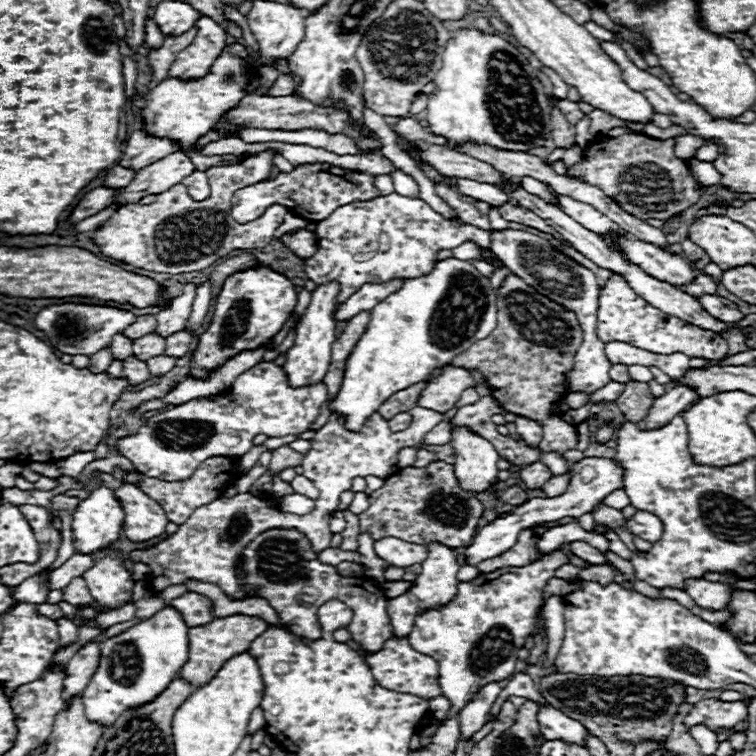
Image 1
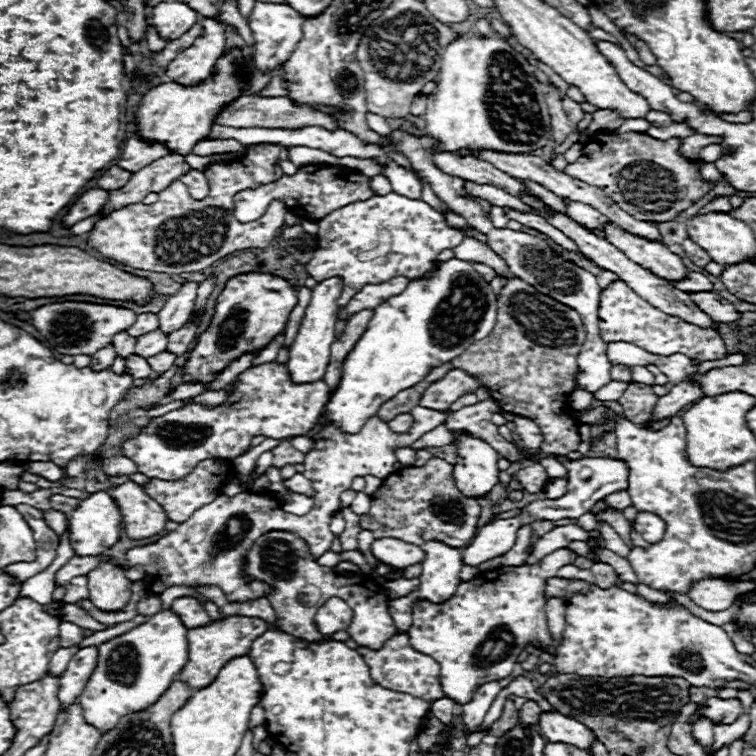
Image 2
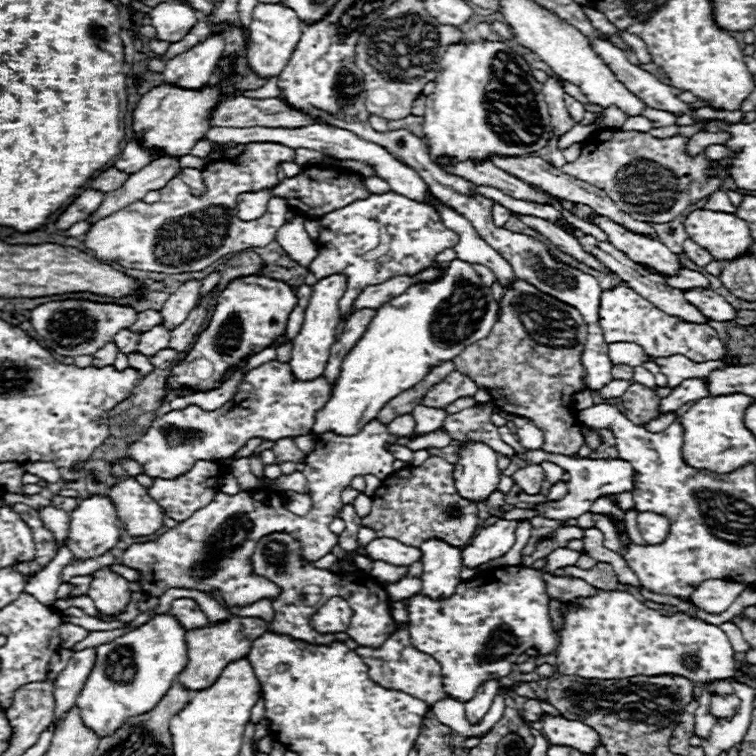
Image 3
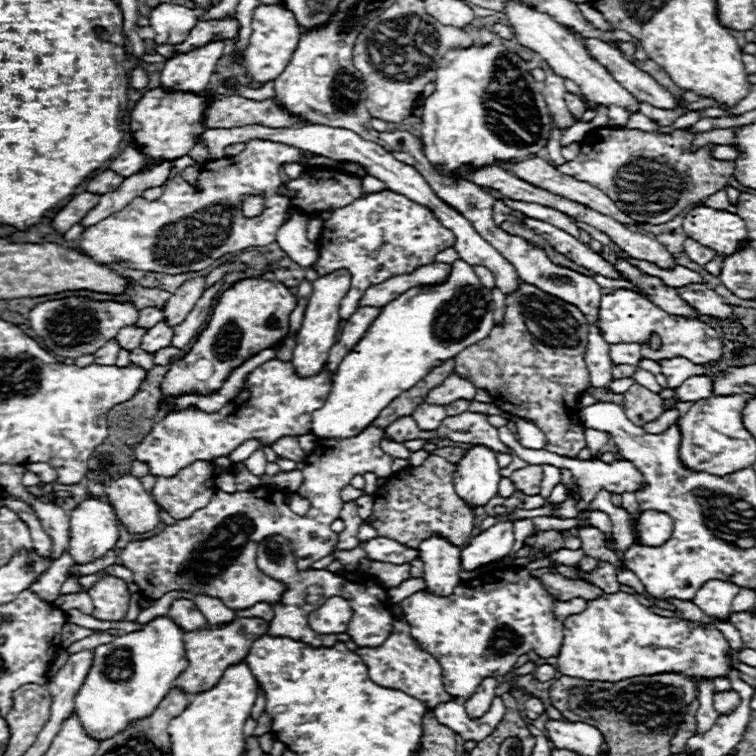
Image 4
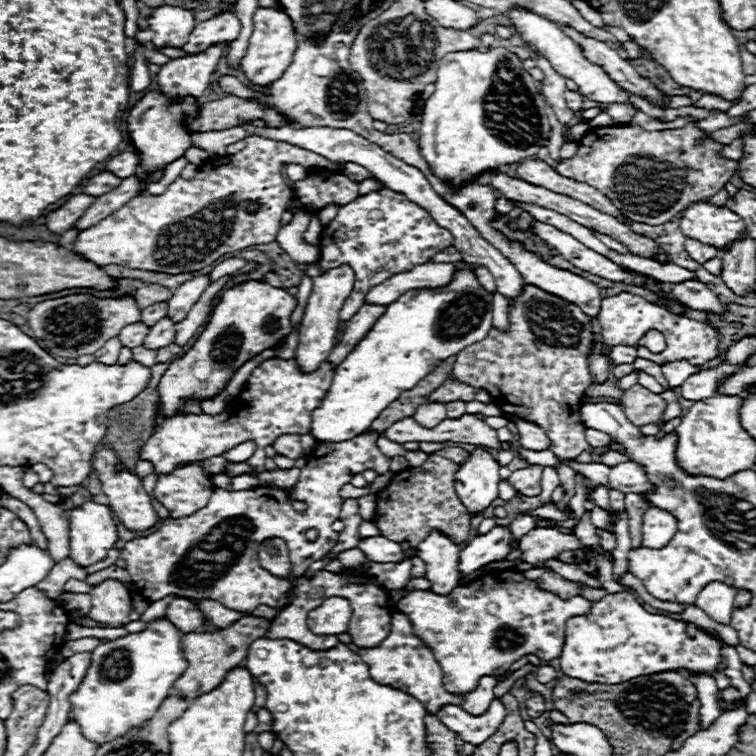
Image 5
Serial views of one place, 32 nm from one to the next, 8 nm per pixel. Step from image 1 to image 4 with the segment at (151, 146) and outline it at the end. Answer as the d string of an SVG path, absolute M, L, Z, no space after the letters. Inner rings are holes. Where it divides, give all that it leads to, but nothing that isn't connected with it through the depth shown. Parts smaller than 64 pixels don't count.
M128 146L118 158L114 158L110 162L108 168L114 170L116 174L122 174L124 178L128 178L130 174L136 174L142 166L144 166L144 154L136 146Z

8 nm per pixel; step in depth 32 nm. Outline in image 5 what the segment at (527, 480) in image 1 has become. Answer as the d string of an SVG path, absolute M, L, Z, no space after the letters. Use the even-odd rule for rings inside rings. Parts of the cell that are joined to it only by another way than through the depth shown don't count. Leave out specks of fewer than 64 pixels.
M528 466L522 470L512 472L508 482L512 488L524 496L538 496L540 494L540 478L542 478L542 466Z

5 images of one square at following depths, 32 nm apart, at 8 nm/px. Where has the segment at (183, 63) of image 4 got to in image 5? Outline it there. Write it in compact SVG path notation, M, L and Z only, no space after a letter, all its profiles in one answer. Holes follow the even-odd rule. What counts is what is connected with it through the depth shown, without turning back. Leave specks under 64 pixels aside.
M222 44L208 48L202 54L190 54L186 58L174 58L164 64L156 76L160 92L170 100L194 96L200 98L210 84L210 76L222 58Z

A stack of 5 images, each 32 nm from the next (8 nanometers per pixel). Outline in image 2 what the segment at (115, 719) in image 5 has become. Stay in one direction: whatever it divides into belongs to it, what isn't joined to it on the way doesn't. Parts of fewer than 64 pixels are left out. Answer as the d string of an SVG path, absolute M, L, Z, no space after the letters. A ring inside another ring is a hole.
M162 610L126 634L100 644L98 666L76 700L82 706L86 722L98 726L104 734L118 726L122 716L142 712L158 702L188 662L186 632L186 626L174 612Z

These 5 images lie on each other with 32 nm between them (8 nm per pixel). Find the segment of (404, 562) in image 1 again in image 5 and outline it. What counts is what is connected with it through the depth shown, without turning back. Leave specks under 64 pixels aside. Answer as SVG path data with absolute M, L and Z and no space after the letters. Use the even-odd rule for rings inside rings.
M384 536L360 538L358 548L366 554L370 562L400 562L402 560L402 546L398 546L398 542L388 540Z

